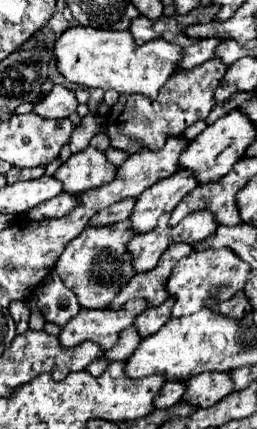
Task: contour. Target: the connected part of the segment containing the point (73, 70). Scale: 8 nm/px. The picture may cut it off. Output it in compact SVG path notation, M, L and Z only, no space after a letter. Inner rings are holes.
M78 24L68 28L62 36L56 38L54 56L56 56L58 72L68 82L80 84L84 88L116 90L120 94L140 92L144 96L156 98L158 90L178 68L178 60L182 58L182 48L162 38L136 46L130 32L98 30Z

